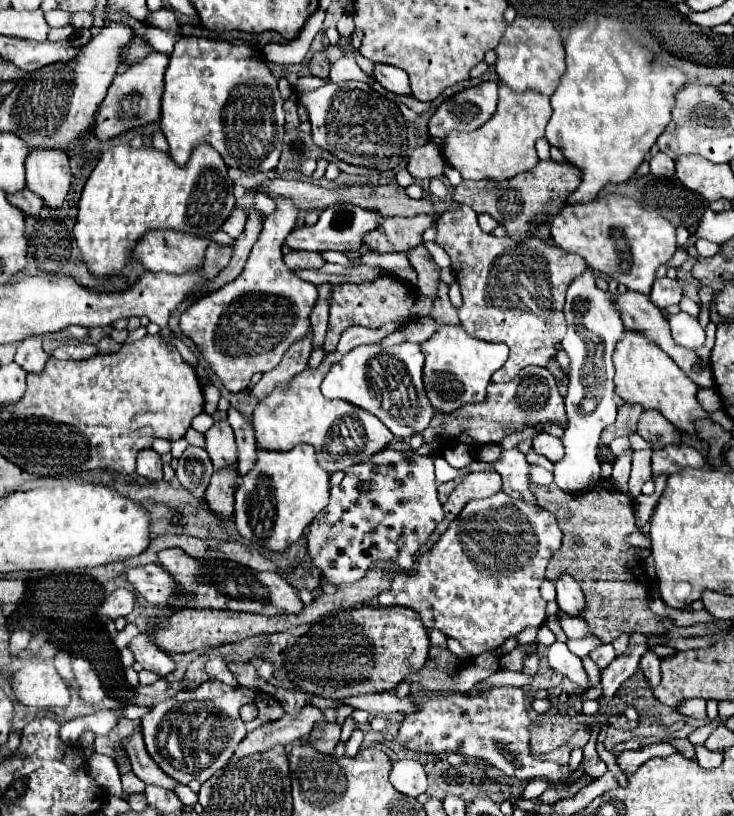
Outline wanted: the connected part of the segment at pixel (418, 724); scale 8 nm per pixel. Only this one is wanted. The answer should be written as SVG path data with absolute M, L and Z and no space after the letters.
M495 688L477 698L471 698L461 692L443 690L445 696L429 702L419 702L419 692L411 692L413 702L417 702L419 712L407 714L401 722L397 740L415 752L425 754L449 754L457 752L467 758L477 758L491 762L503 774L519 780L545 780L553 790L565 790L577 780L587 778L581 774L575 778L575 772L569 766L559 766L557 762L535 760L529 754L529 716L525 710L525 692L521 688Z

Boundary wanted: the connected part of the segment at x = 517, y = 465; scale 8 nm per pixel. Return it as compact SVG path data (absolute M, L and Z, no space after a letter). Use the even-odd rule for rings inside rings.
M517 448L503 450L501 460L491 464L503 478L503 492L511 494L513 498L521 498L533 506L537 504L537 498L531 492L531 478L529 478L529 462L525 454L521 454Z

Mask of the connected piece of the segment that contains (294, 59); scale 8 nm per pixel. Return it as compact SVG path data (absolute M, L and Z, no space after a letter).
M317 10L305 24L301 36L293 42L287 44L265 44L263 46L263 58L271 64L299 64L305 54L309 52L309 46L315 38L315 34L321 30L323 26L323 18L325 18L325 10Z

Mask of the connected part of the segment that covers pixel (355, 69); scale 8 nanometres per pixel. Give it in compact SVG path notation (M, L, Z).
M341 56L331 64L331 82L345 82L345 80L361 80L372 85L375 80L367 76L355 62L355 56Z

